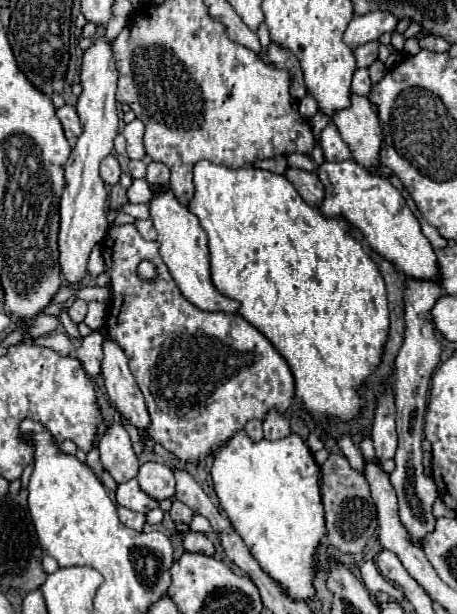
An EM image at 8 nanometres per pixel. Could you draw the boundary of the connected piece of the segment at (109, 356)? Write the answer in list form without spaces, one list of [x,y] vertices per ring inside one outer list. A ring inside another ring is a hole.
[[[104,332],[104,360],[102,376],[110,400],[120,410],[120,414],[136,426],[140,432],[146,432],[150,426],[150,414],[146,410],[146,400],[128,368],[128,358],[118,344],[114,344]]]

